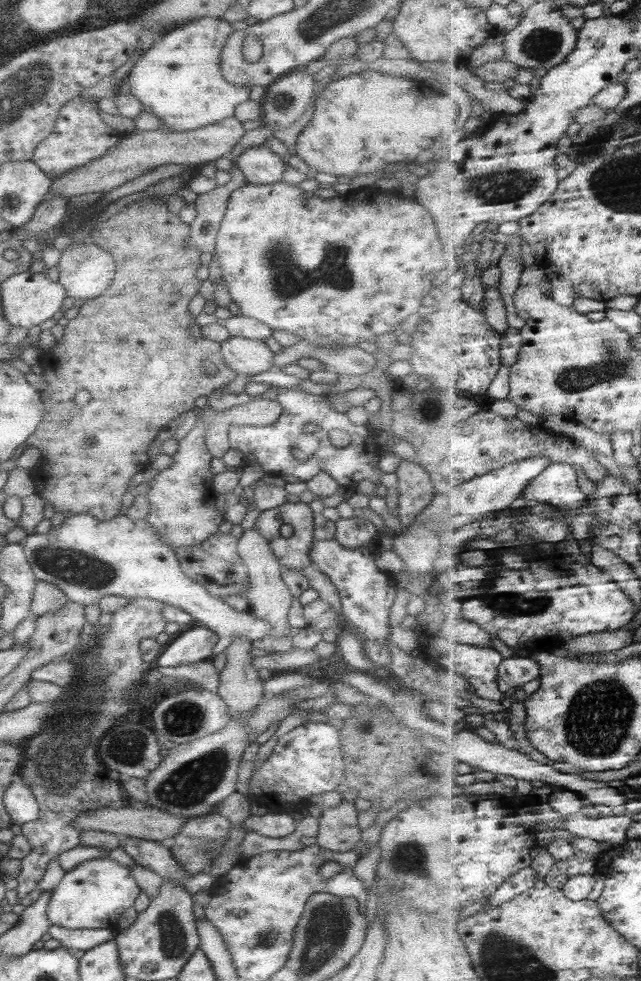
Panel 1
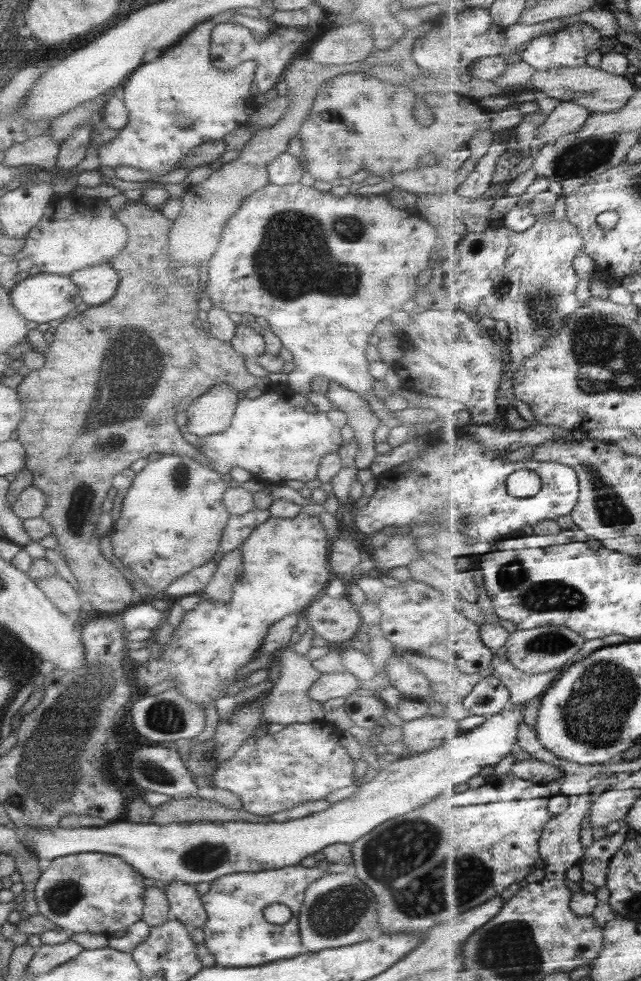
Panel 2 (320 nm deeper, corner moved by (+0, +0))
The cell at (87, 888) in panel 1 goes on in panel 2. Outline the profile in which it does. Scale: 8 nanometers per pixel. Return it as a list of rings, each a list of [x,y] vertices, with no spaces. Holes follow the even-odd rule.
[[[88,852],[50,860],[49,866],[39,873],[33,894],[37,905],[37,915],[53,922],[60,930],[70,934],[87,931],[91,934],[111,936],[113,932],[123,932],[134,922],[141,921],[145,889],[143,877],[118,856]]]

